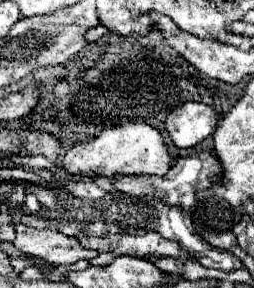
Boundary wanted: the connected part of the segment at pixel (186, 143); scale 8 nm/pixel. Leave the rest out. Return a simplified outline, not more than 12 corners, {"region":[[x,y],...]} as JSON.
{"region":[[184,102],[166,118],[176,148],[192,148],[218,124],[214,108]]}

